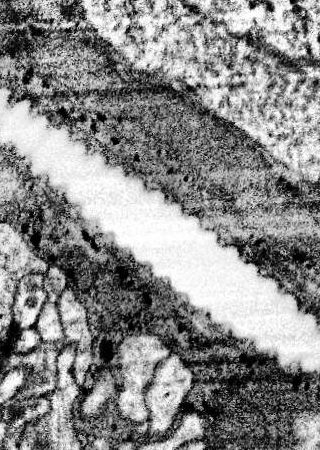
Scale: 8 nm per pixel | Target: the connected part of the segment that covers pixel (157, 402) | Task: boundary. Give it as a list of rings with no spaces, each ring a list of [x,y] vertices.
[[[170,354],[156,366],[156,374],[146,390],[150,434],[166,434],[174,428],[182,402],[192,386],[194,374],[180,354]]]

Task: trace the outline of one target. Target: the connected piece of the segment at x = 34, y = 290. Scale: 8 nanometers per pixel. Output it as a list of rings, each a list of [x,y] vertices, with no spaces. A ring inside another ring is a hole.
[[[28,274],[18,286],[18,298],[14,302],[14,324],[16,328],[34,326],[44,302],[46,292],[42,290],[44,274]]]

